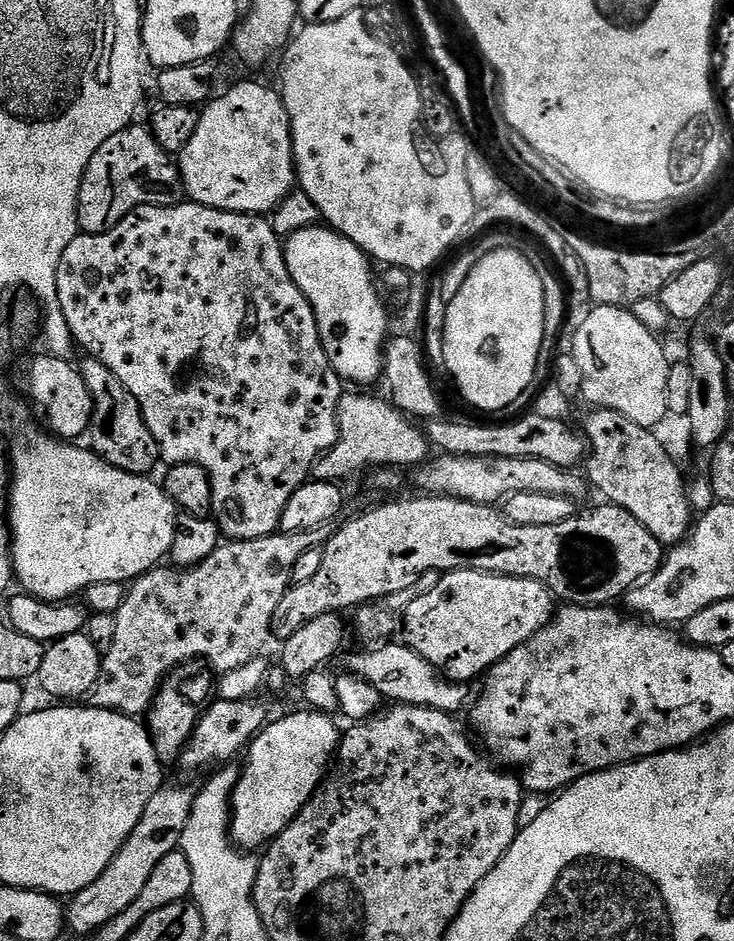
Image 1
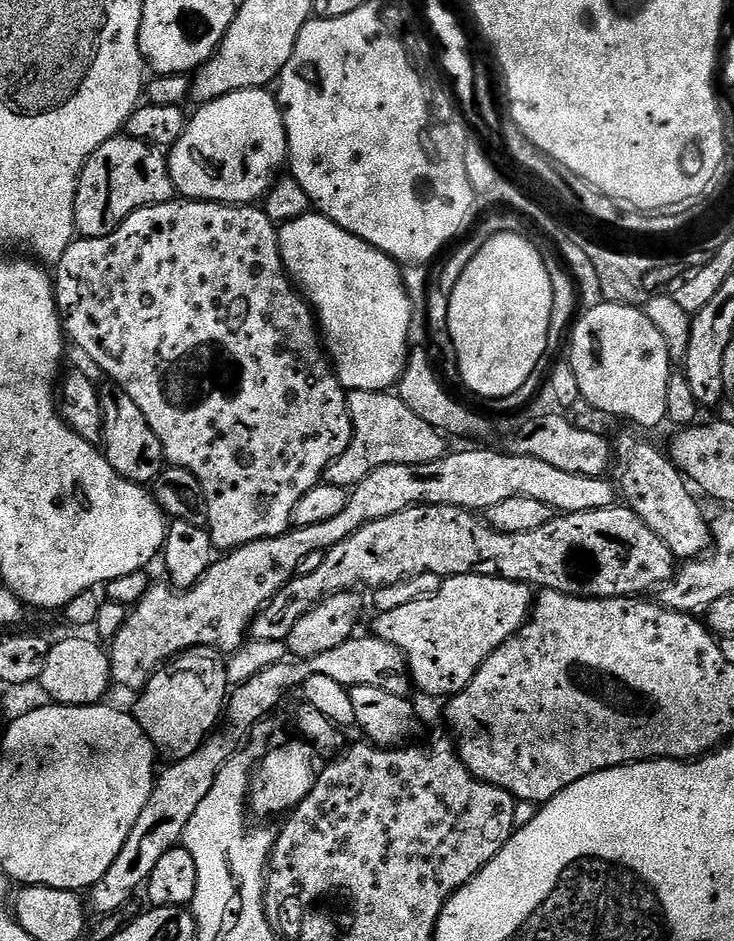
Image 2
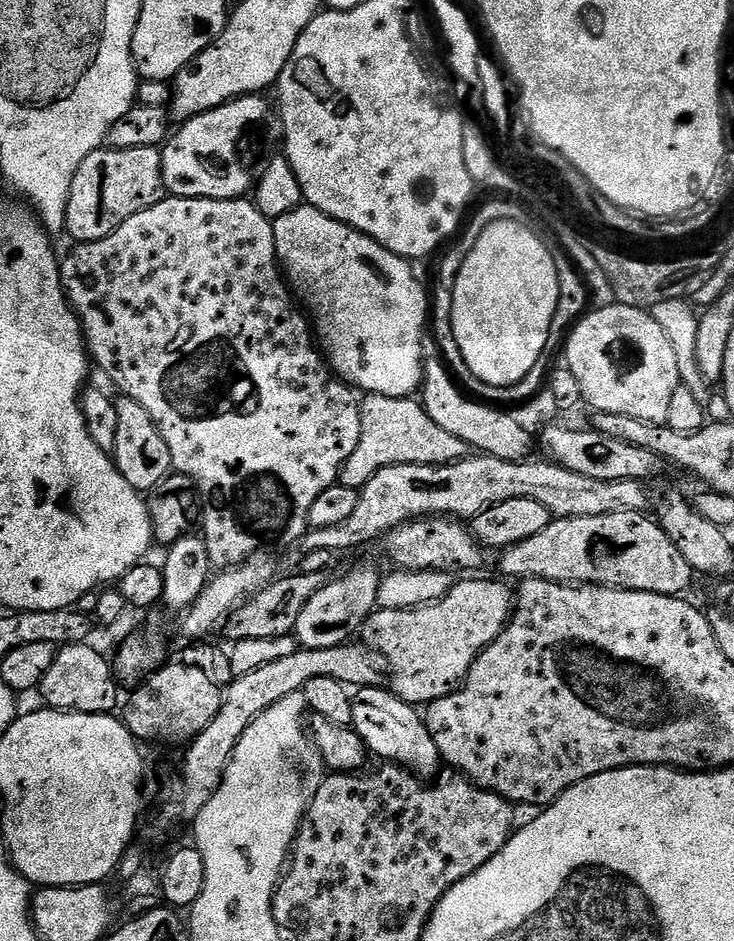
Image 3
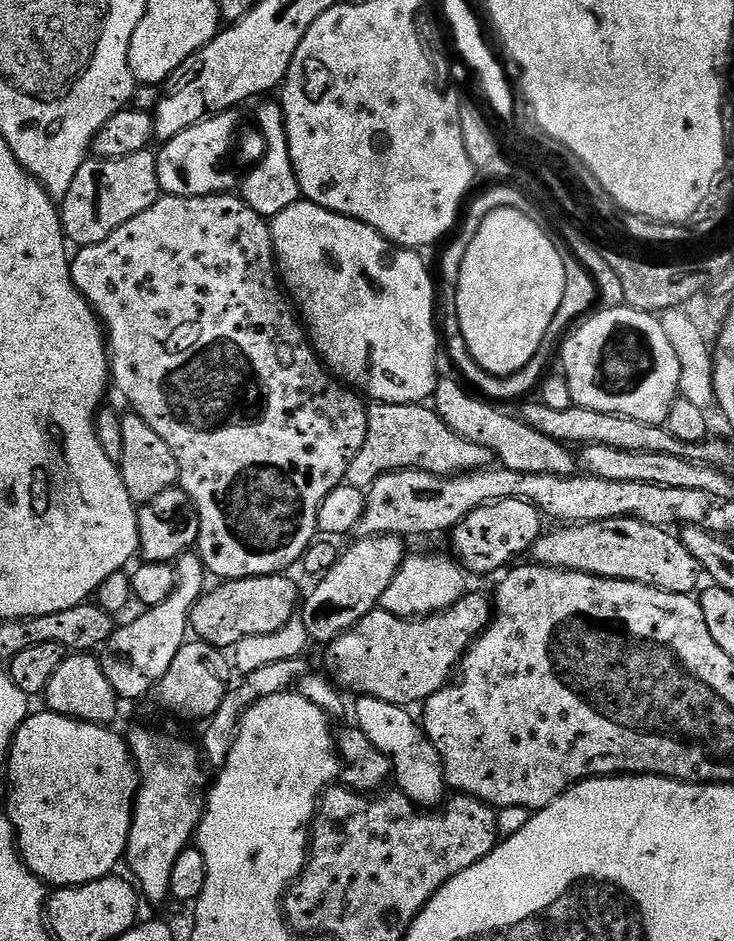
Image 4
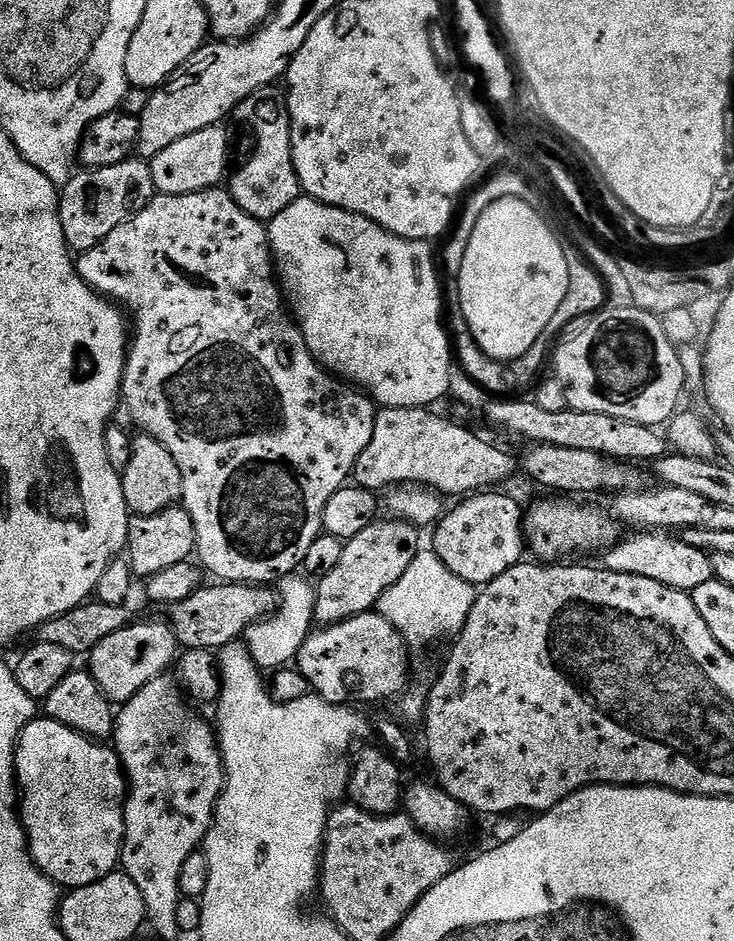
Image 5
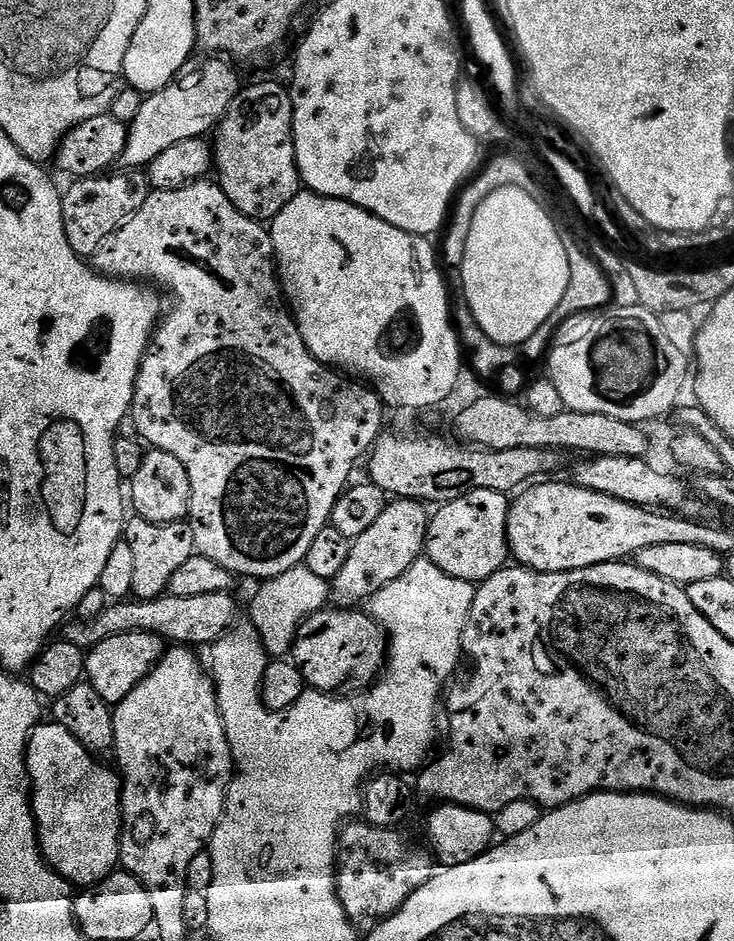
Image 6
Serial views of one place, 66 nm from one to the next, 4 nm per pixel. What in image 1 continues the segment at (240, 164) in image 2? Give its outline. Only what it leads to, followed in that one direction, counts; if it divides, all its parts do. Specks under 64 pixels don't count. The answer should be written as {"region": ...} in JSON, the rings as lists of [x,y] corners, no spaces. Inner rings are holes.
{"region":[[[244,80],[203,105],[194,138],[178,153],[180,179],[184,181],[187,199],[207,208],[227,212],[271,214],[297,187],[296,159],[292,149],[292,123],[284,105],[284,97],[275,87]]]}

